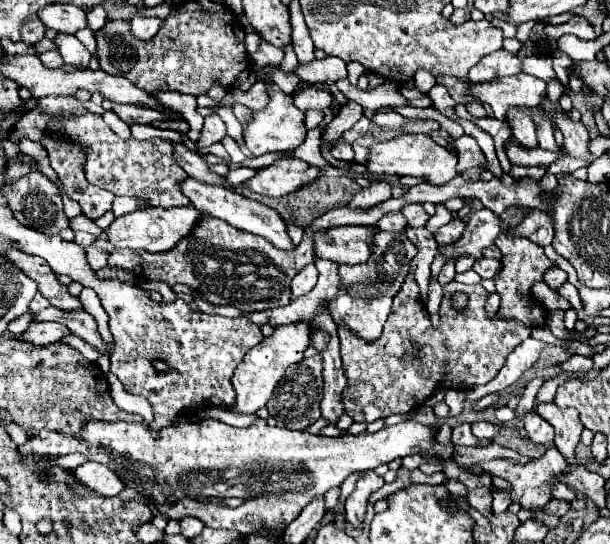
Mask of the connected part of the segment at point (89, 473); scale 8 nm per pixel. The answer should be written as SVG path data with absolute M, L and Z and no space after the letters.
M87 461L87 463L79 465L77 469L71 469L69 473L71 473L73 481L87 487L95 495L113 497L123 489L123 481L109 467L105 467L101 463Z

